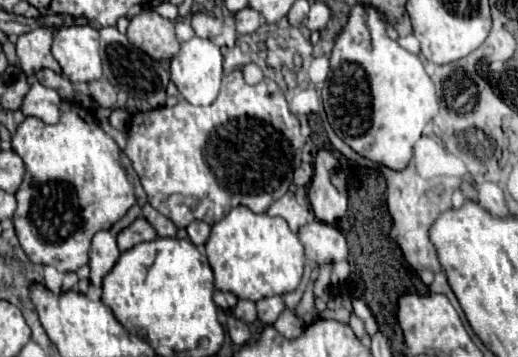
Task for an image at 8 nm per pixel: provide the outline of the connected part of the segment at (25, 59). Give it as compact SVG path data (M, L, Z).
M46 26L26 32L18 38L18 42L16 42L18 62L26 76L34 76L42 68L52 68L52 70L60 72L58 62L50 54L50 46L52 46L52 30Z

